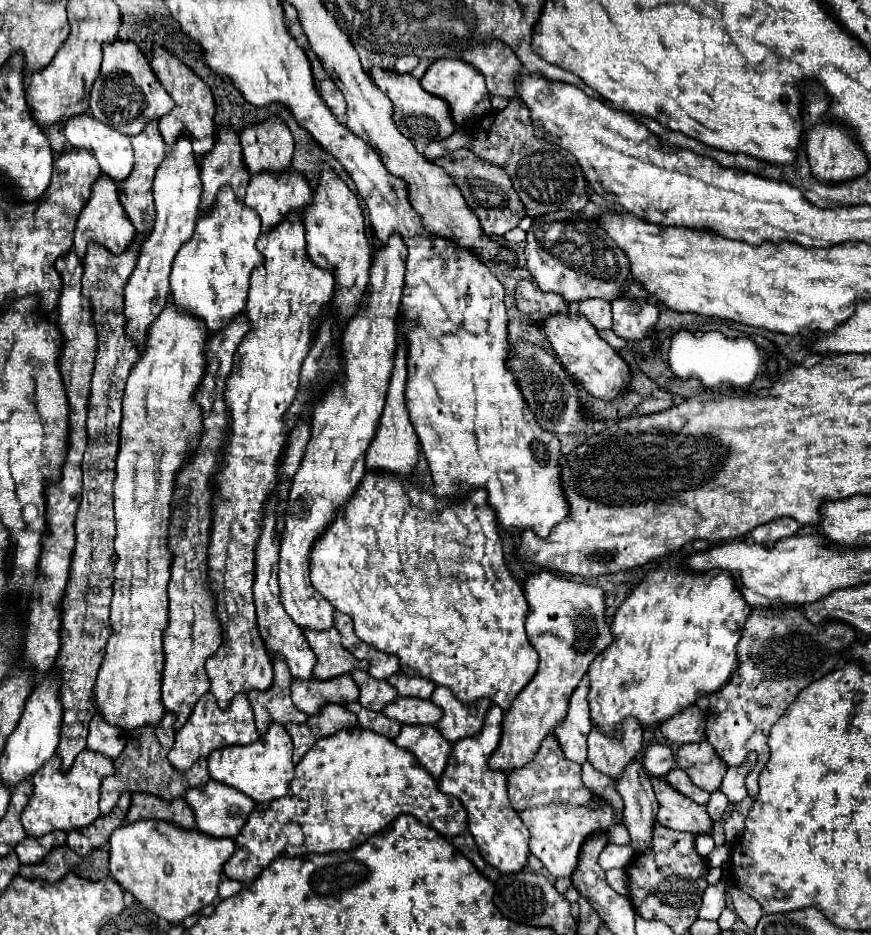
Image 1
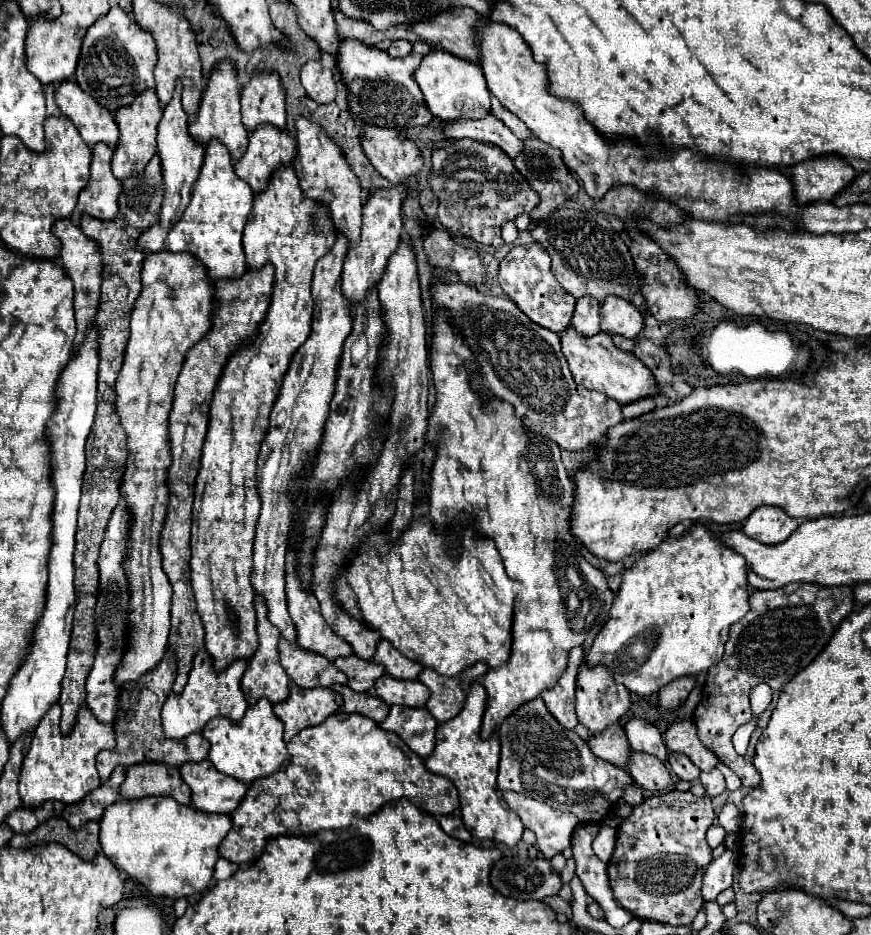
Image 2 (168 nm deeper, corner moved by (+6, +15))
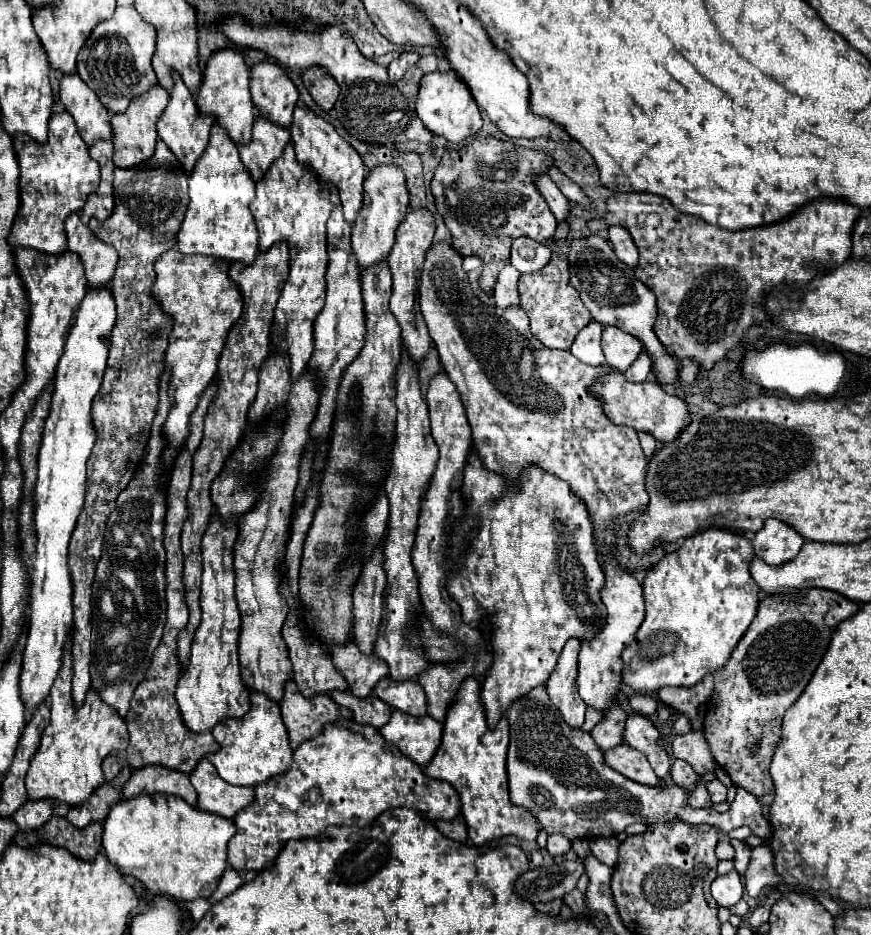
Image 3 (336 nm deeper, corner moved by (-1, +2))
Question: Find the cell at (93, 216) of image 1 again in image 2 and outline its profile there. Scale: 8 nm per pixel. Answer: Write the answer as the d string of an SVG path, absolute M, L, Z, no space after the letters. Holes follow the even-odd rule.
M97 144L93 148L91 176L87 186L79 194L77 208L71 214L73 224L79 224L81 214L89 214L105 222L117 218L121 184L111 174L111 156L113 156L113 150L105 144Z

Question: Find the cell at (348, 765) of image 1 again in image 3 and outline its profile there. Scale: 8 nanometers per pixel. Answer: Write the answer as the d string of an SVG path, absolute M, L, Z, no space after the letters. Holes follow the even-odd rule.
M350 719L326 725L318 737L304 741L293 753L291 769L294 774L314 775L316 785L302 795L298 811L280 811L282 807L272 799L278 789L276 779L258 785L252 805L234 817L236 835L228 843L228 863L232 869L260 871L278 857L278 851L290 839L318 837L328 825L364 827L382 811L394 807L408 807L418 815L430 813L430 821L450 821L460 813L460 799L452 785L426 777L420 765L388 745L378 729Z

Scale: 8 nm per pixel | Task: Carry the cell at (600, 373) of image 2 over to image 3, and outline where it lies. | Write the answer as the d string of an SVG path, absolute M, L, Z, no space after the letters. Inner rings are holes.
M612 369L608 375L600 377L600 381L596 381L596 385L592 385L592 393L604 401L604 413L608 415L608 419L614 425L626 425L636 431L650 433L660 443L676 441L690 423L690 413L688 413L686 401L682 401L676 395L668 395L654 381L630 383L624 379L622 373L616 373Z

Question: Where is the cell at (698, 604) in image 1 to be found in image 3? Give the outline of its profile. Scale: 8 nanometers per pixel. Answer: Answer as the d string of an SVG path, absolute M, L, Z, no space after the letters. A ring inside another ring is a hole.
M710 527L688 537L674 553L666 553L652 569L648 569L642 589L646 601L646 617L638 629L638 639L624 647L622 653L622 679L638 693L656 693L660 687L690 687L704 675L714 673L728 661L732 649L750 627L758 611L760 587L750 575L750 561L754 549L744 535Z

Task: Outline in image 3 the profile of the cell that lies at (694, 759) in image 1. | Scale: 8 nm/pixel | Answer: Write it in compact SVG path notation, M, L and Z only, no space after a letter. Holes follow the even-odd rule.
M688 731L672 741L672 755L692 765L698 775L714 771L714 757L702 731Z

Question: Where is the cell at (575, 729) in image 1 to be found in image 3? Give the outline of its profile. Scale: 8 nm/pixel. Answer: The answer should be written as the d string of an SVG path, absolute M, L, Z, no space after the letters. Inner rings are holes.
M572 637L566 641L558 665L552 671L546 689L552 699L552 703L560 709L564 721L572 727L582 727L585 721L587 705L580 699L580 693L576 693L576 657L580 651L580 639Z

